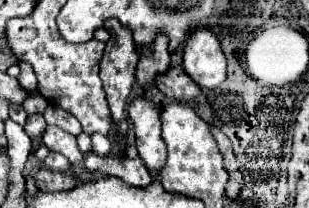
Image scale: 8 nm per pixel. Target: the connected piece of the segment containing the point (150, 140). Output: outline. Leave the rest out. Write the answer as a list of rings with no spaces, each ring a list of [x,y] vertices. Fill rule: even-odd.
[[[135,99],[129,103],[129,119],[135,131],[135,145],[141,161],[147,165],[153,181],[159,181],[159,171],[165,165],[167,149],[161,139],[159,111],[147,99]]]

